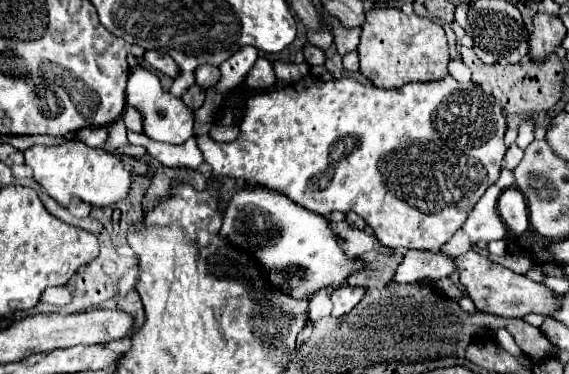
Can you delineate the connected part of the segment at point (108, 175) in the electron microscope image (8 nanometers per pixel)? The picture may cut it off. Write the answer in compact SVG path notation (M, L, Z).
M70 138L60 146L36 144L24 152L24 158L34 170L34 180L62 206L68 206L72 196L82 198L88 204L110 206L128 194L130 172L126 172L124 164L114 154L92 148L82 140Z

